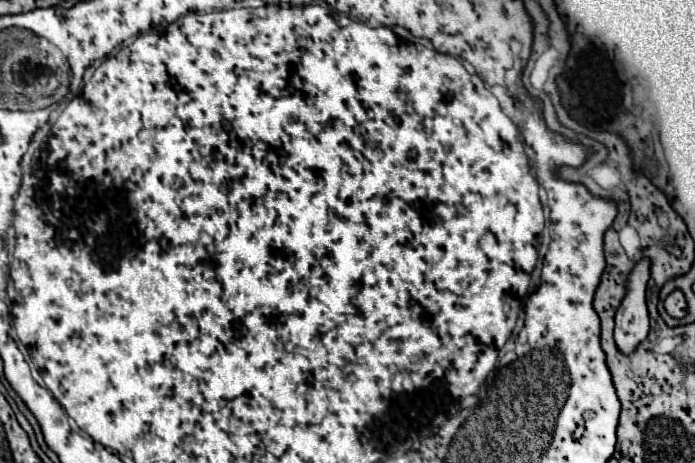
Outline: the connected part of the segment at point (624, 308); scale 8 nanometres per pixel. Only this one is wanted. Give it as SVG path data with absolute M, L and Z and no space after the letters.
M639 260L629 276L627 294L615 314L615 344L623 354L633 354L635 348L649 334L649 312L647 312L647 290L649 260Z

